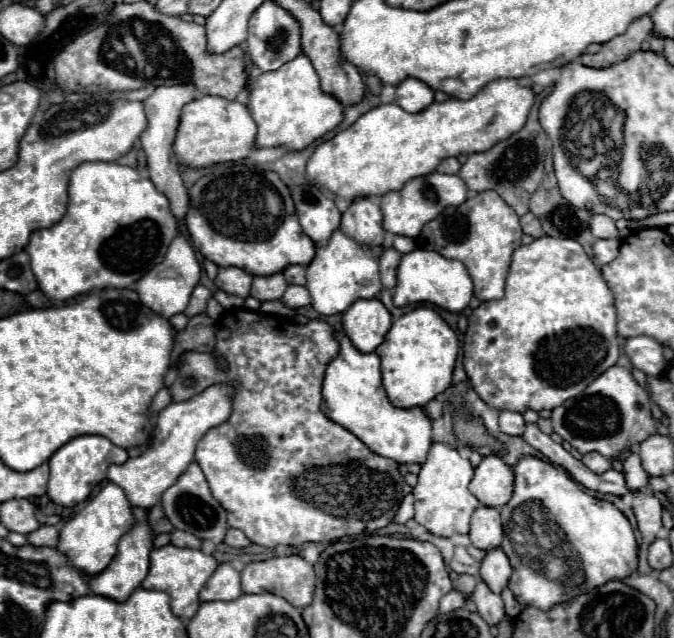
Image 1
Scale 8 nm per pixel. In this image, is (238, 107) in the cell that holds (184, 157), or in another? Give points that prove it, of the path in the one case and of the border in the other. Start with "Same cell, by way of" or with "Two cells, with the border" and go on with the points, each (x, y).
Same cell, by way of (193, 150), (222, 143)

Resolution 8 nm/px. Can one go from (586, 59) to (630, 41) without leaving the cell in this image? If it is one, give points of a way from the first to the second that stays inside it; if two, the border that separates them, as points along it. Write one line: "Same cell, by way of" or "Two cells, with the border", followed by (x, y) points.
Same cell, by way of (588, 61)

